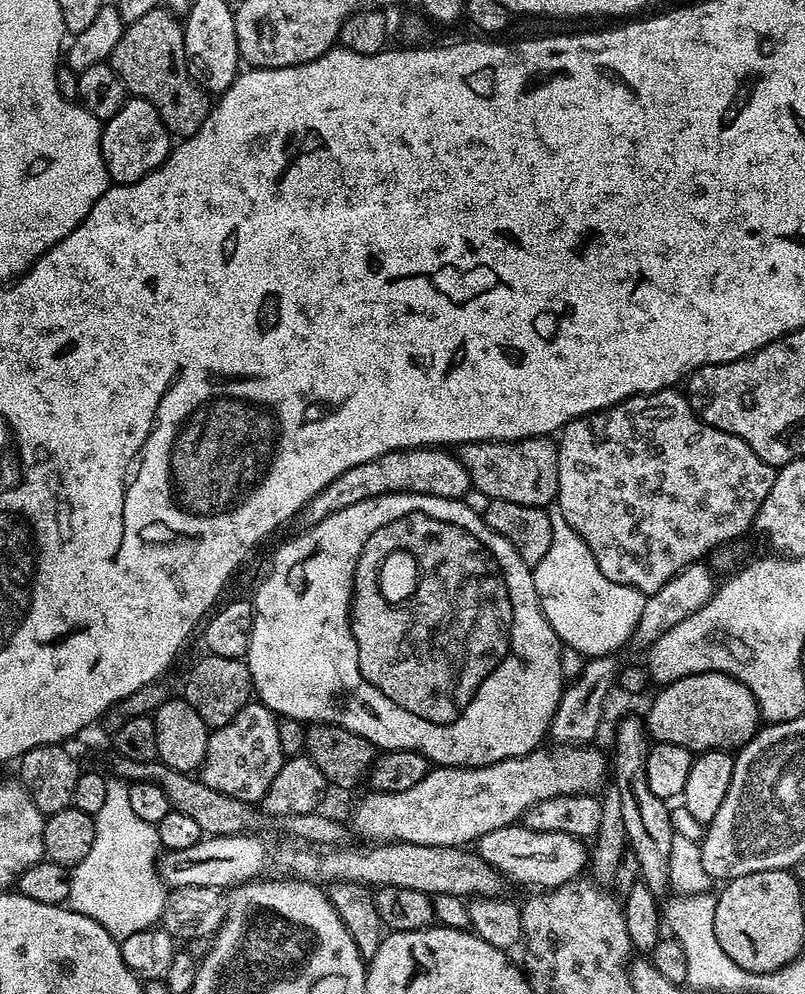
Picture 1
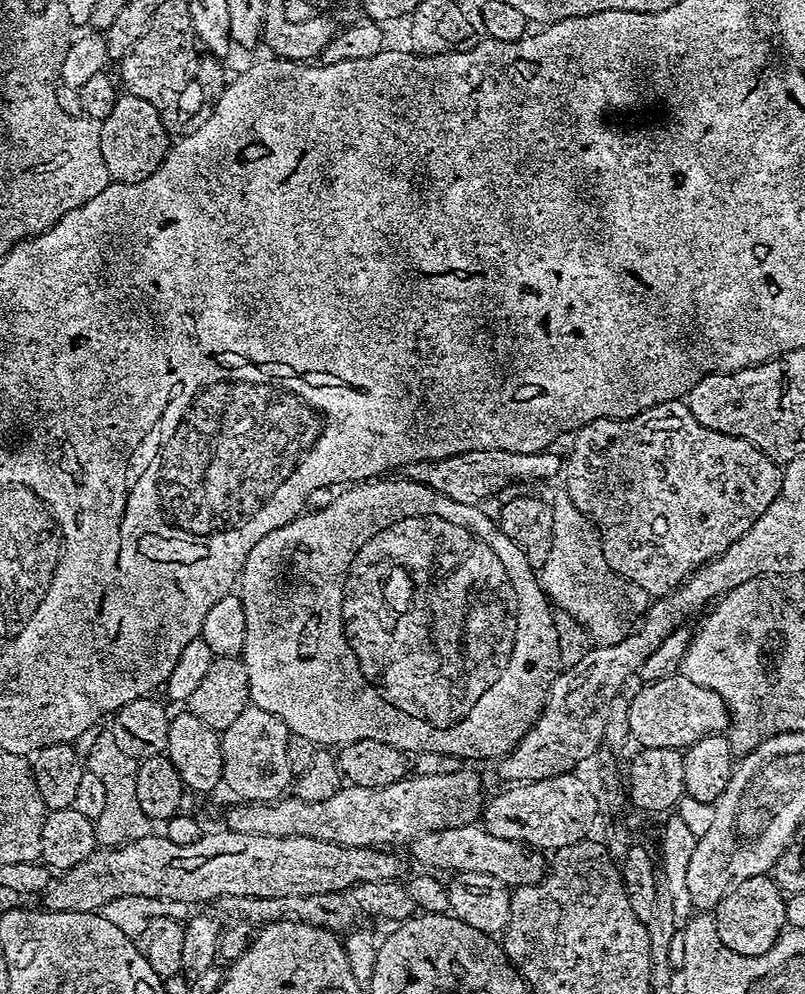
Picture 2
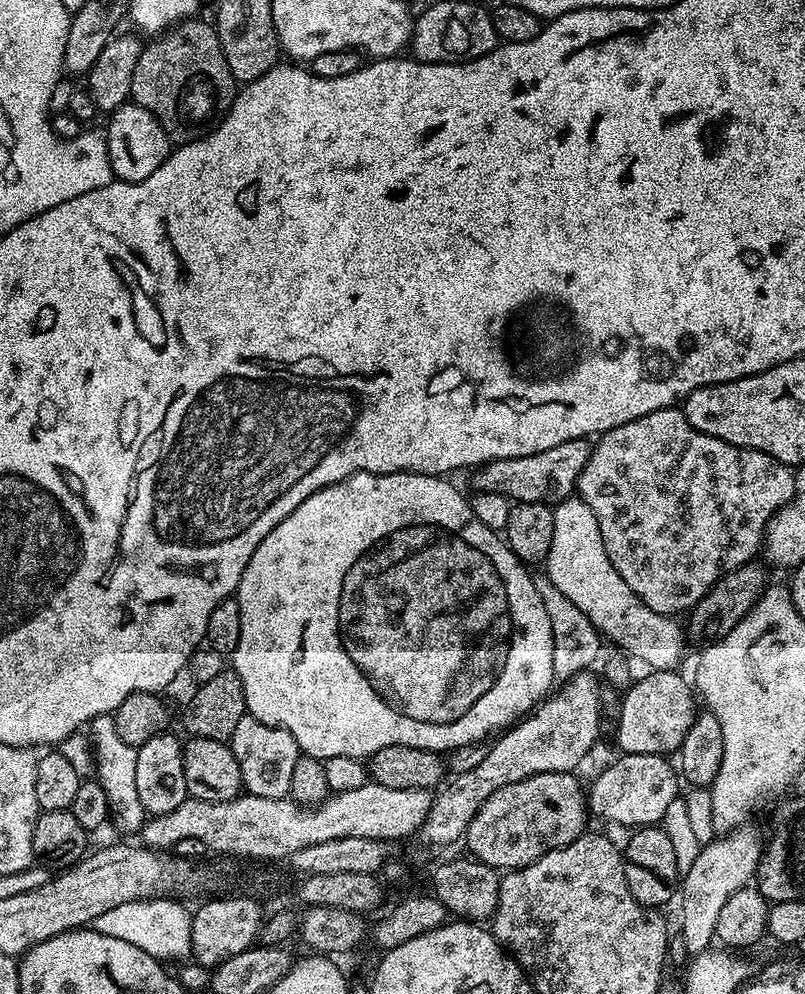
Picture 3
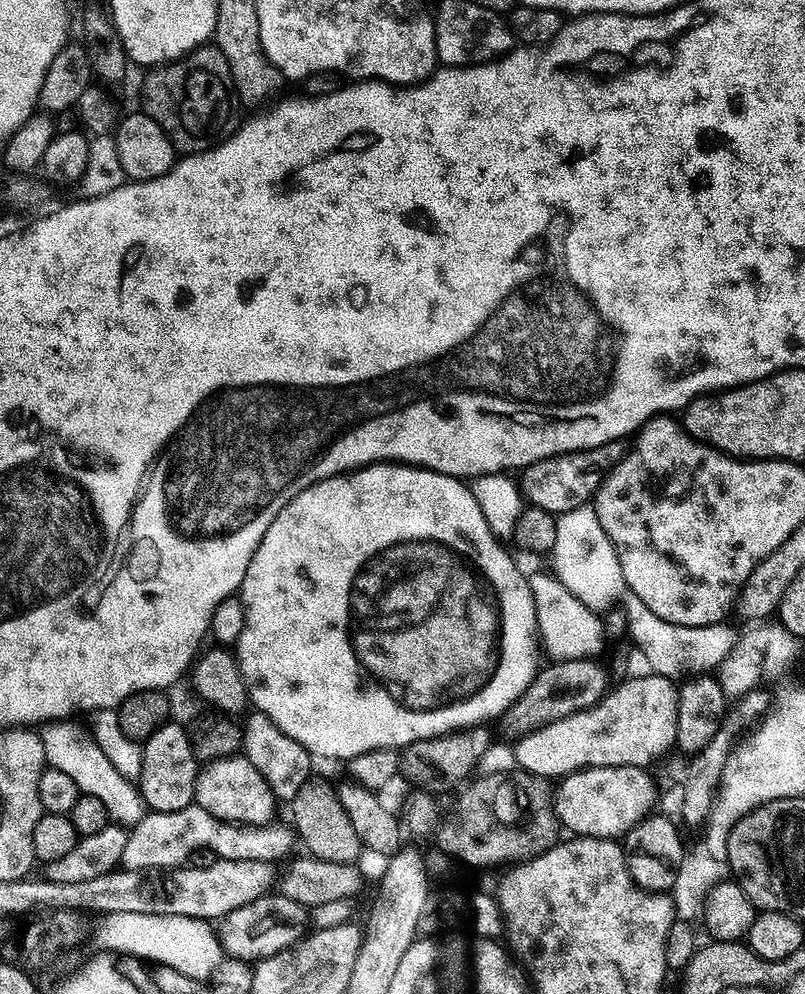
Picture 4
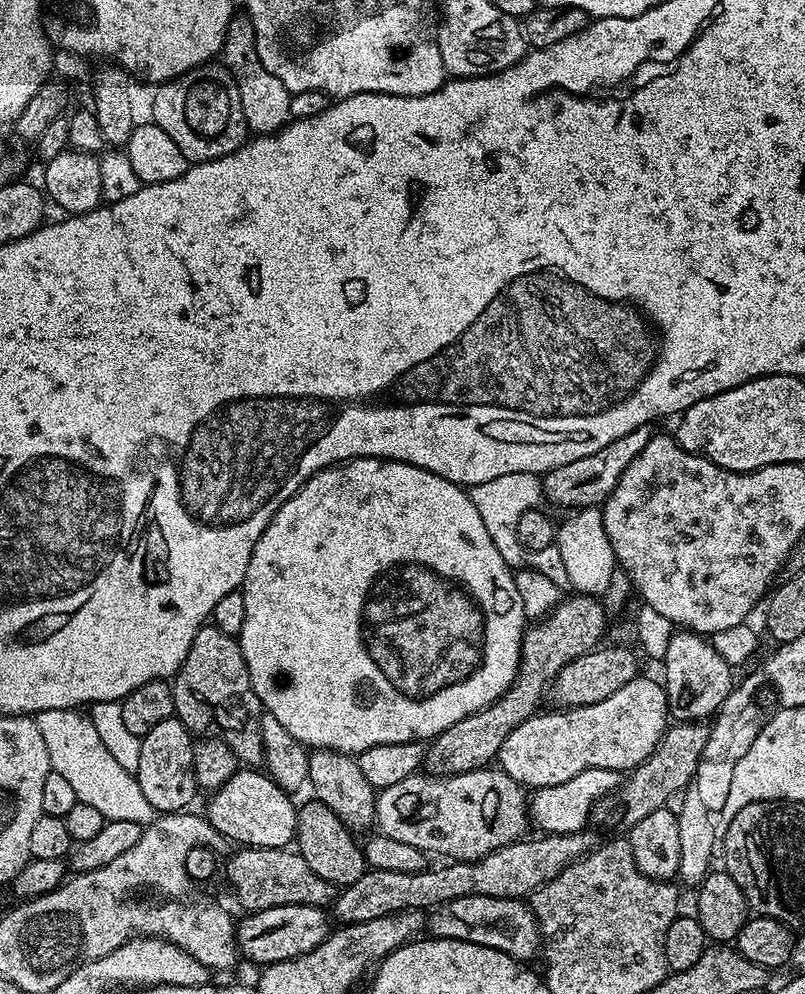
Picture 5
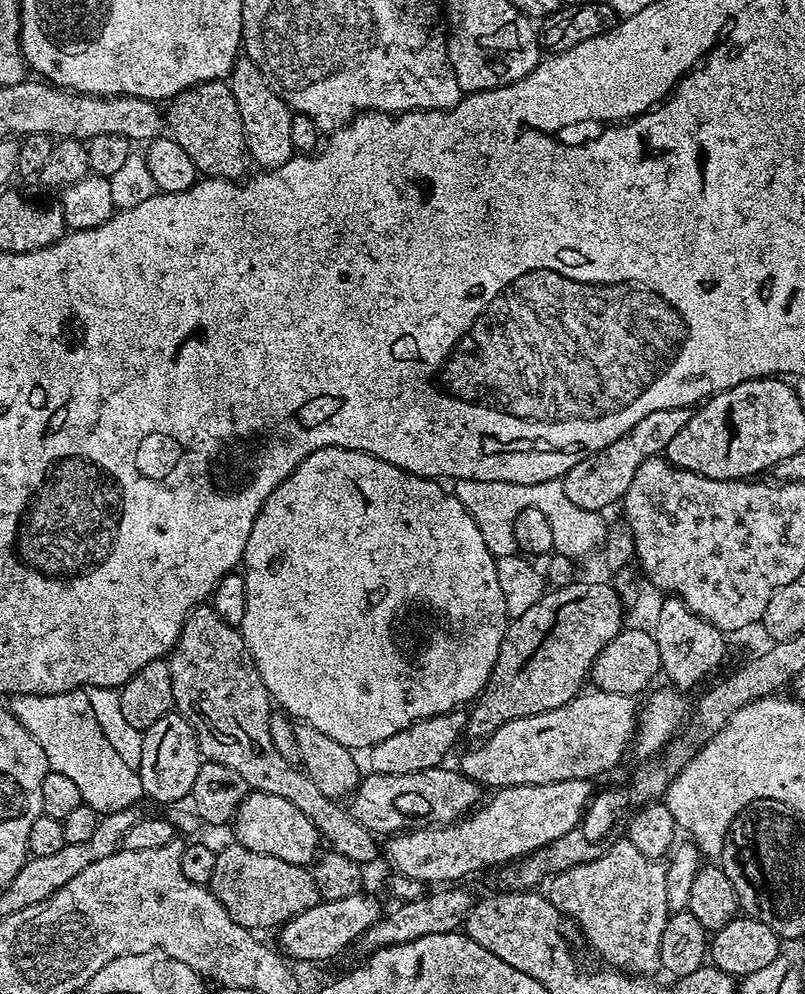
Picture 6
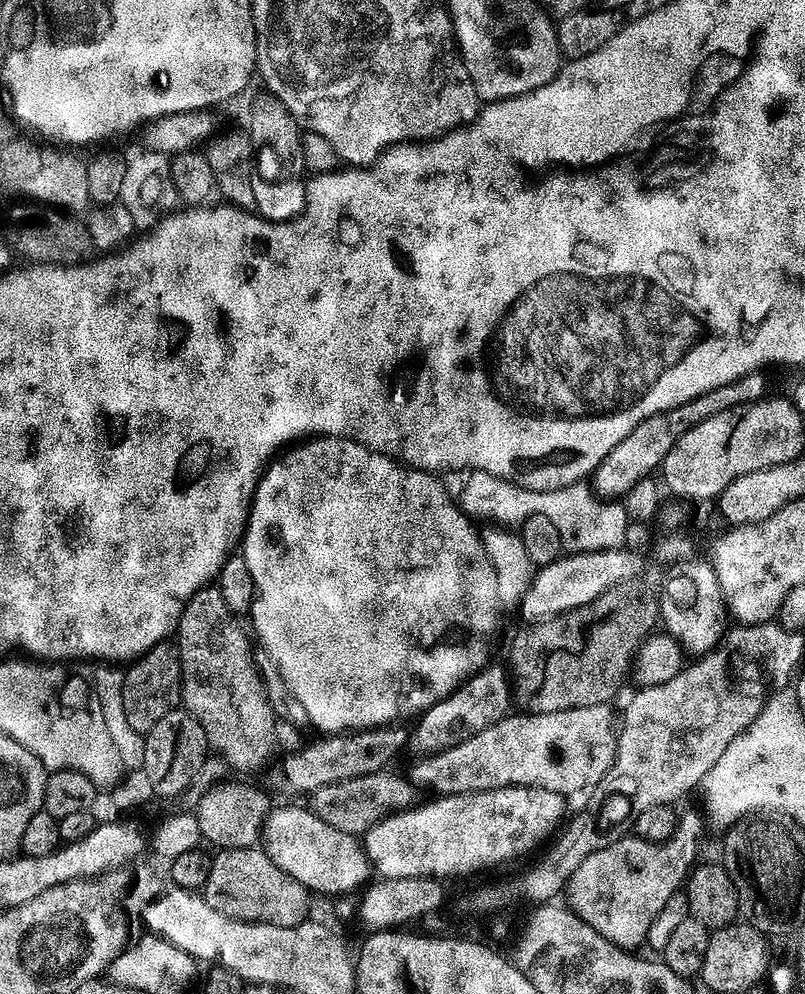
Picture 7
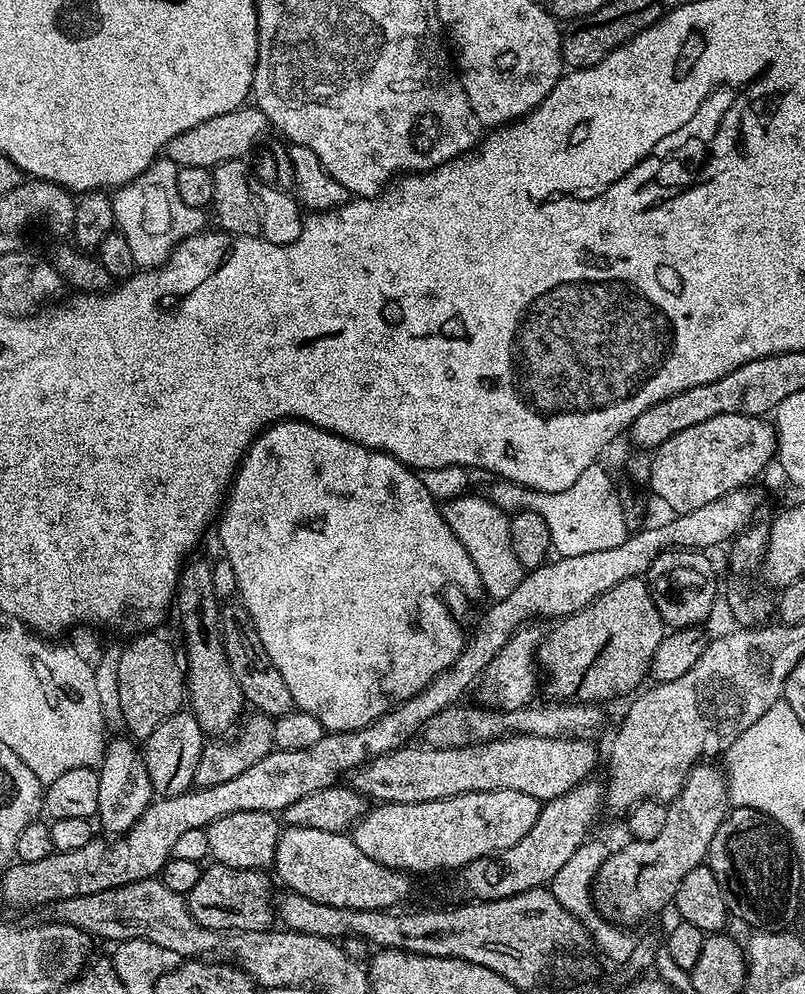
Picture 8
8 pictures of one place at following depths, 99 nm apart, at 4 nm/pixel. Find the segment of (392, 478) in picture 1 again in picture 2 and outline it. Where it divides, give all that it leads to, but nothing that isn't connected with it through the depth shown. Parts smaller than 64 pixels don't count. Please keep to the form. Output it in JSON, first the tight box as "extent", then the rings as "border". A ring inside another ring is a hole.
{"extent":[406,450,562,506],"border":[[[470,450],[466,454],[454,454],[450,458],[414,462],[407,465],[406,476],[446,498],[454,498],[454,502],[480,506],[485,503],[483,500],[498,495],[511,484],[548,480],[555,472],[557,475],[561,471],[562,460],[554,453],[552,450],[534,454],[518,454],[510,450]]]}

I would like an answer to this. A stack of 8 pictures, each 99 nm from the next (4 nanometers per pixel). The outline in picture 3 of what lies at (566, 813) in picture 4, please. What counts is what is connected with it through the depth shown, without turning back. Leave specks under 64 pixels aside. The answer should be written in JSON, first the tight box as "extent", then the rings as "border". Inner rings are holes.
{"extent":[586,754,678,826],"border":[[[620,754],[613,764],[608,764],[596,776],[586,799],[593,817],[601,816],[612,824],[631,826],[656,826],[666,814],[666,806],[678,797],[676,780],[678,772],[667,764],[664,756],[654,754]]]}

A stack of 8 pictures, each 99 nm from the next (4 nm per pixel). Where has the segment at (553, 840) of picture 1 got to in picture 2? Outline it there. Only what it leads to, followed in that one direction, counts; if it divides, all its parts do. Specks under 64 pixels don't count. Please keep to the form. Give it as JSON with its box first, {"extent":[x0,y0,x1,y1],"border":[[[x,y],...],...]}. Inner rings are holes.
{"extent":[406,822,546,888],"border":[[[476,822],[422,834],[410,841],[406,851],[421,864],[421,869],[441,868],[442,871],[448,872],[447,874],[466,871],[490,874],[491,877],[498,878],[499,882],[512,888],[537,884],[546,875],[545,853],[541,849],[531,848],[528,844],[506,842],[506,838],[494,838],[494,834],[490,834]]]}

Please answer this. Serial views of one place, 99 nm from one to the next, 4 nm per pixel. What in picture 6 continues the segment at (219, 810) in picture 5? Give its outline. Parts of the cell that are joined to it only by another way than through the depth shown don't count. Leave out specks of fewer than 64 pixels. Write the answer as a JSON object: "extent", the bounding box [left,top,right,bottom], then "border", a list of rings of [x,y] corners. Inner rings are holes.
{"extent":[234,791,322,865],"border":[[[249,791],[238,806],[234,817],[235,824],[235,843],[246,846],[246,850],[266,854],[270,858],[282,858],[282,862],[311,865],[322,848],[322,837],[314,822],[310,822],[310,818],[306,818],[302,810],[286,802],[286,798],[278,798],[278,794]]]}

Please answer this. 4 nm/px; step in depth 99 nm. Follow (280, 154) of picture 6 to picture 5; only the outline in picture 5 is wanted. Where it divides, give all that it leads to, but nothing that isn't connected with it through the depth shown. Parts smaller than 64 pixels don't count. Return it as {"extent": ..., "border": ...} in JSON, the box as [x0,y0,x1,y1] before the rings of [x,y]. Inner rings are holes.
{"extent":[222,15,293,134],"border":[[[233,15],[230,26],[226,30],[226,38],[222,49],[222,63],[234,78],[234,86],[238,86],[238,98],[242,106],[242,114],[248,123],[249,133],[267,134],[277,132],[279,128],[285,127],[289,123],[290,102],[293,93],[288,92],[286,86],[282,86],[282,82],[278,82],[278,78],[274,78],[274,74],[270,74],[270,70],[266,70],[266,66],[262,66],[262,58],[258,58],[258,46],[254,38],[254,26],[248,21],[247,15]]]}

